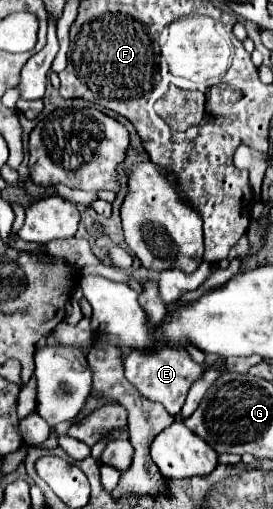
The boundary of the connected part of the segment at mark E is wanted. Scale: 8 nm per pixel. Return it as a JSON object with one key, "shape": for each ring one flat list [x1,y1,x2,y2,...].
{"shape":[[155,345,149,353,131,353,125,357,123,367,125,379,149,401,161,403,171,415,181,411,191,383,203,373,203,367,197,365,185,349,177,349,177,345]]}

